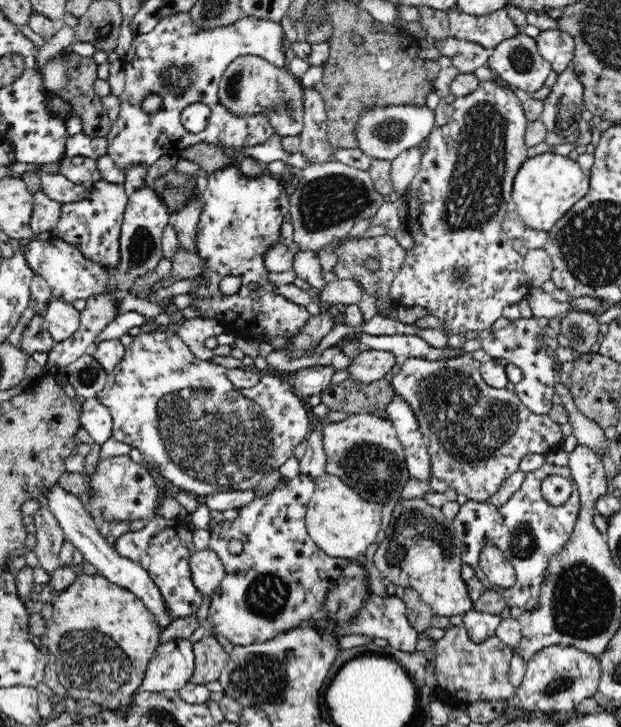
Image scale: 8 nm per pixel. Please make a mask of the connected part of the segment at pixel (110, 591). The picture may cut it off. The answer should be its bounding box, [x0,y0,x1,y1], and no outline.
[46,574,162,710]

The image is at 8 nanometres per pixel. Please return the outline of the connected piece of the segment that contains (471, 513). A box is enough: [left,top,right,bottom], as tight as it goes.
[452,463,580,610]

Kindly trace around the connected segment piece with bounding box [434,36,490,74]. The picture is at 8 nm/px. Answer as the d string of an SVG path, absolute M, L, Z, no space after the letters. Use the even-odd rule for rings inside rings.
M452 36L443 40L443 43L434 41L434 46L441 54L450 58L459 73L474 73L482 64L486 64L490 50L480 44L461 41Z

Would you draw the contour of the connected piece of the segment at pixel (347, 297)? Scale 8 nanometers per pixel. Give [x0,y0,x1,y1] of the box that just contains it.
[318,279,363,311]

